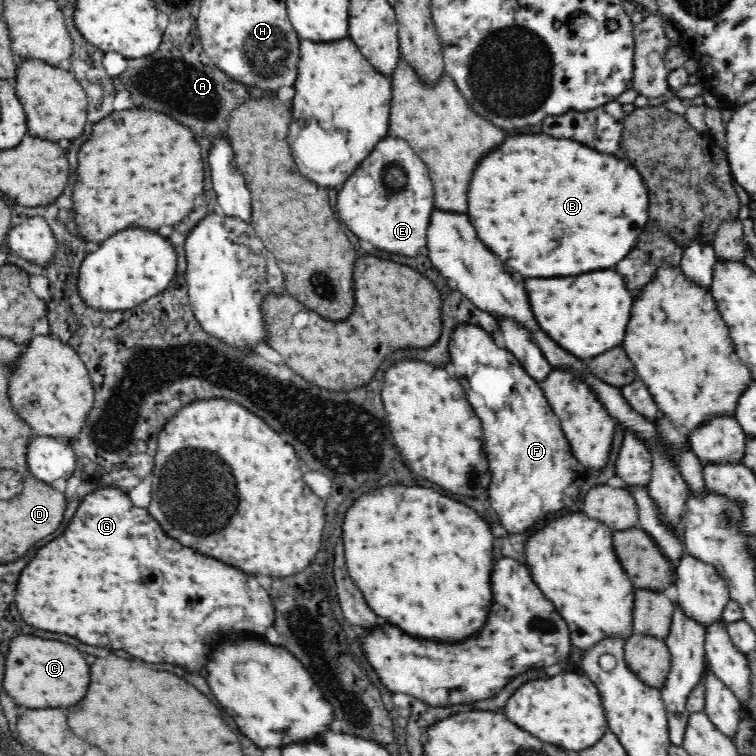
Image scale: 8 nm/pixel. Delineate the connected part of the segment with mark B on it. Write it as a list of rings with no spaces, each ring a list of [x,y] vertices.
[[[508,138],[476,170],[470,184],[470,222],[488,250],[524,278],[610,270],[630,254],[648,224],[648,184],[626,162],[570,140]]]

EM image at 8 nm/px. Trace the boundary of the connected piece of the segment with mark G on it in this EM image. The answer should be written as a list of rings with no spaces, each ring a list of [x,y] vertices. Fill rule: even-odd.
[[[98,490],[94,494],[86,495],[84,502],[78,506],[72,524],[66,526],[66,532],[50,542],[48,546],[44,546],[34,560],[28,564],[28,568],[22,572],[20,582],[18,582],[18,590],[20,594],[16,596],[18,602],[18,610],[24,616],[26,622],[32,622],[34,628],[38,630],[46,630],[46,632],[58,632],[58,634],[66,634],[72,638],[78,638],[80,642],[88,644],[88,646],[100,646],[100,648],[116,648],[116,650],[124,650],[128,654],[132,654],[134,658],[140,658],[144,662],[152,662],[152,664],[174,664],[180,666],[186,672],[198,674],[202,670],[206,670],[206,664],[210,660],[210,650],[214,650],[214,646],[218,642],[224,642],[226,638],[214,638],[220,634],[258,634],[258,636],[266,636],[266,630],[270,626],[274,626],[274,602],[272,597],[264,592],[264,588],[258,584],[256,578],[248,578],[244,572],[228,566],[224,562],[220,562],[215,558],[200,555],[196,550],[186,548],[173,538],[170,538],[162,527],[148,514],[146,509],[134,507],[132,502],[128,500],[128,496],[124,496],[118,490]]]

